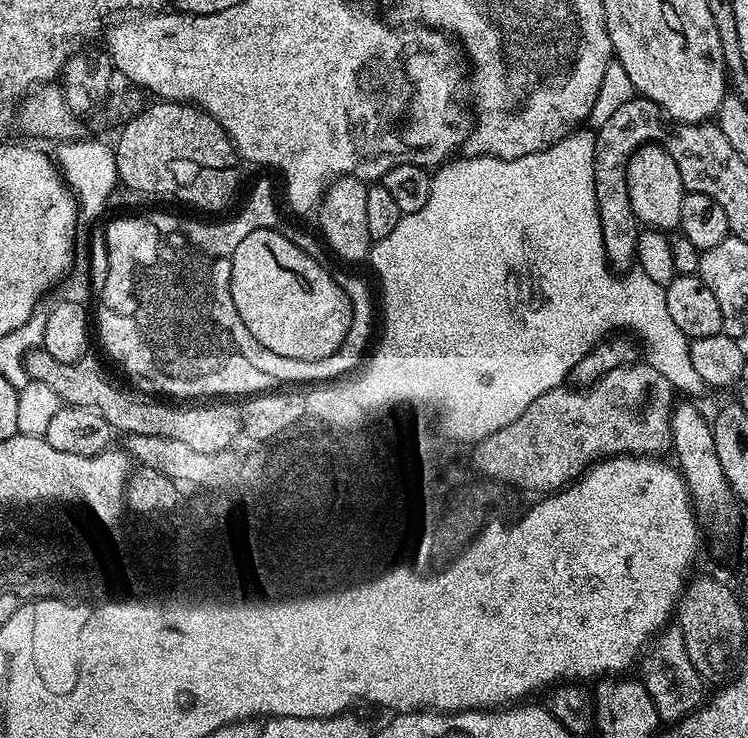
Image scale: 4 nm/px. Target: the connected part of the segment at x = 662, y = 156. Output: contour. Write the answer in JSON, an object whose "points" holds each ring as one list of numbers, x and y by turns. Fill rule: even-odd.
{"points":[[649,142,633,152,628,164,628,190,632,213,645,229,669,230,679,225,686,189,682,174,678,174,678,166,667,148]]}

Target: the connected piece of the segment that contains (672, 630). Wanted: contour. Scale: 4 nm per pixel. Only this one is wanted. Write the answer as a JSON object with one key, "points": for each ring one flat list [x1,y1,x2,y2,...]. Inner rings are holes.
{"points":[[679,626,665,627,651,641,646,655,639,661,639,668,639,679,644,689,650,694,661,721,683,720,685,716,689,716,705,703,706,696,703,696,704,688,706,688,705,681,701,680,698,672,694,670,694,664,690,662,686,654,686,642]]}

